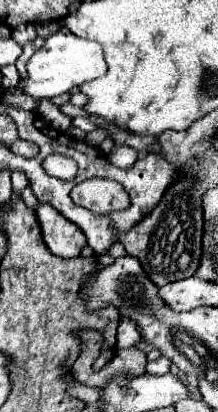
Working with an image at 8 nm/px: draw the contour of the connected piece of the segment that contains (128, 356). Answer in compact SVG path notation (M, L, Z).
M138 346L132 348L124 348L124 350L116 350L114 358L96 372L96 384L94 386L102 386L106 384L106 380L110 376L114 376L116 372L128 372L128 374L144 374L146 372L146 362L144 362L144 352Z

